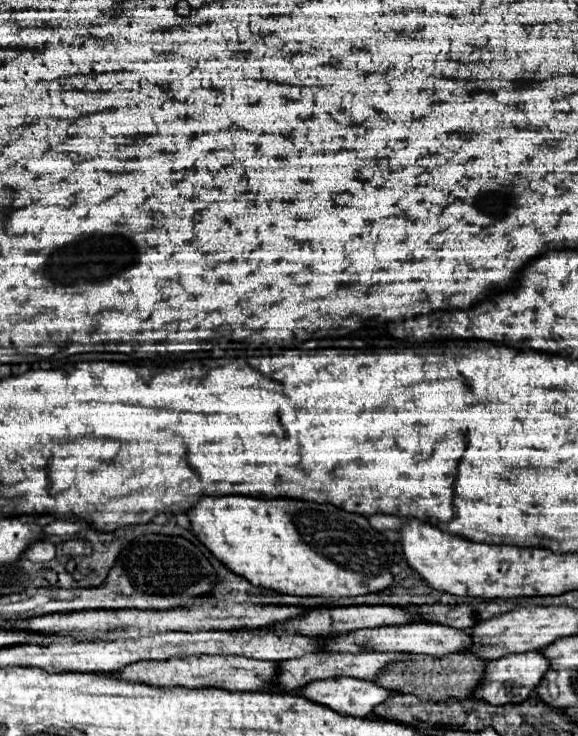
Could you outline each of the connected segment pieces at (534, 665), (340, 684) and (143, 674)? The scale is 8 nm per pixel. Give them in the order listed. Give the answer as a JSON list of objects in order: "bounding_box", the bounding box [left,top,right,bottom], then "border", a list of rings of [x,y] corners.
[{"bounding_box":[474,652,548,706],"border":[[[540,652],[502,656],[502,658],[490,662],[490,666],[486,668],[486,682],[482,682],[482,688],[474,690],[474,698],[486,700],[496,706],[524,702],[528,698],[528,694],[538,686],[538,682],[546,674],[546,670],[548,670],[548,660]]]},{"bounding_box":[298,678,394,716],"border":[[[328,678],[306,684],[298,690],[298,694],[316,704],[334,708],[344,716],[368,716],[378,702],[384,702],[394,692],[374,686],[370,680]]]},{"bounding_box":[112,656,280,692],"border":[[[186,656],[186,658],[168,658],[168,660],[144,660],[132,666],[126,666],[118,672],[112,672],[116,678],[126,682],[142,682],[148,686],[162,686],[162,688],[222,688],[230,692],[280,692],[278,686],[272,684],[276,676],[276,664],[268,660],[250,660],[246,656]]]}]

